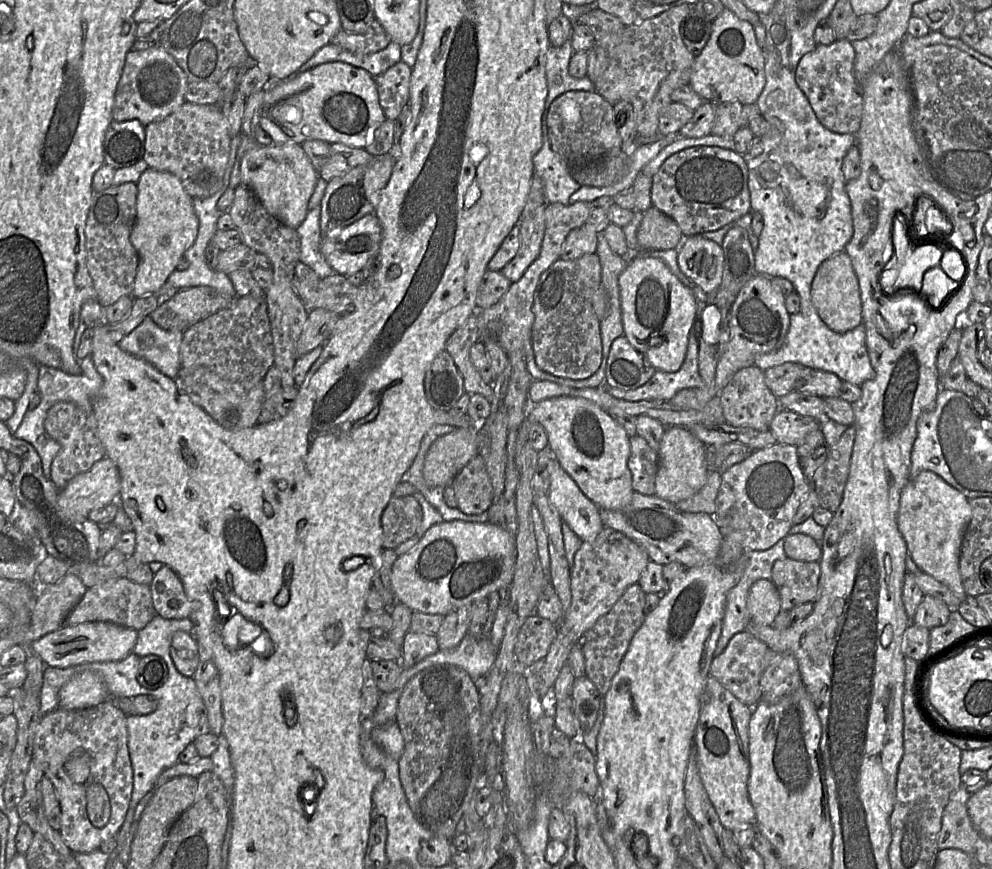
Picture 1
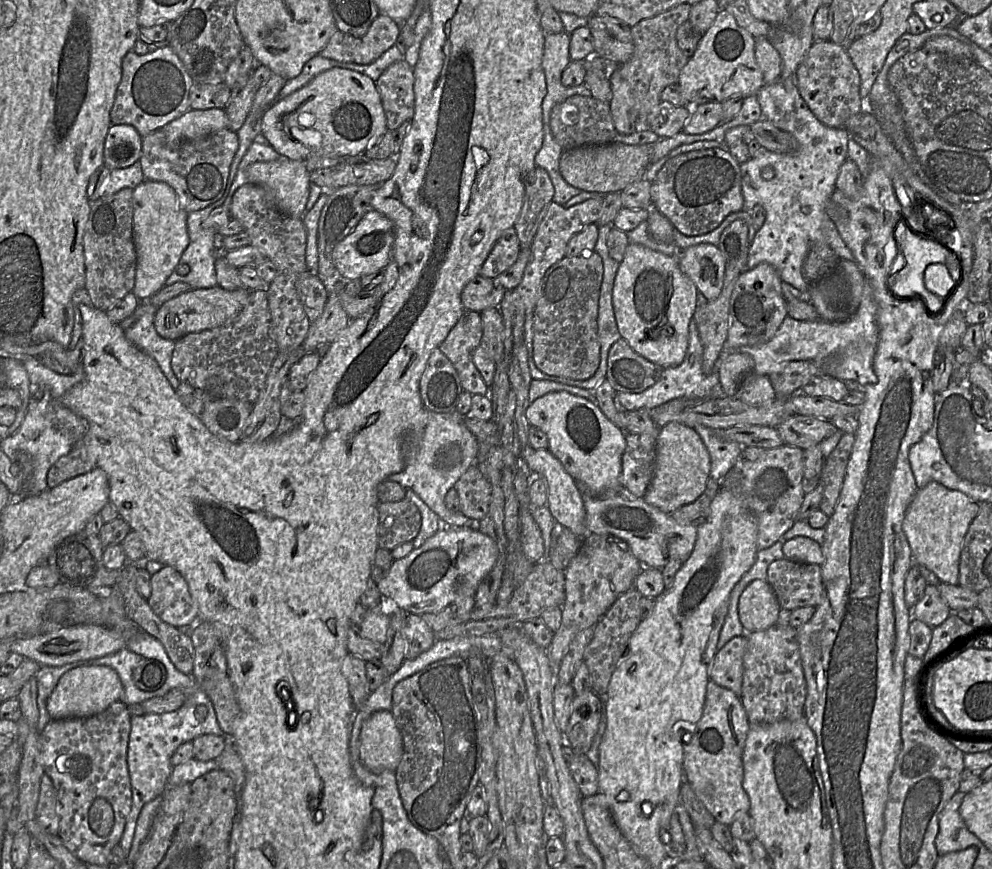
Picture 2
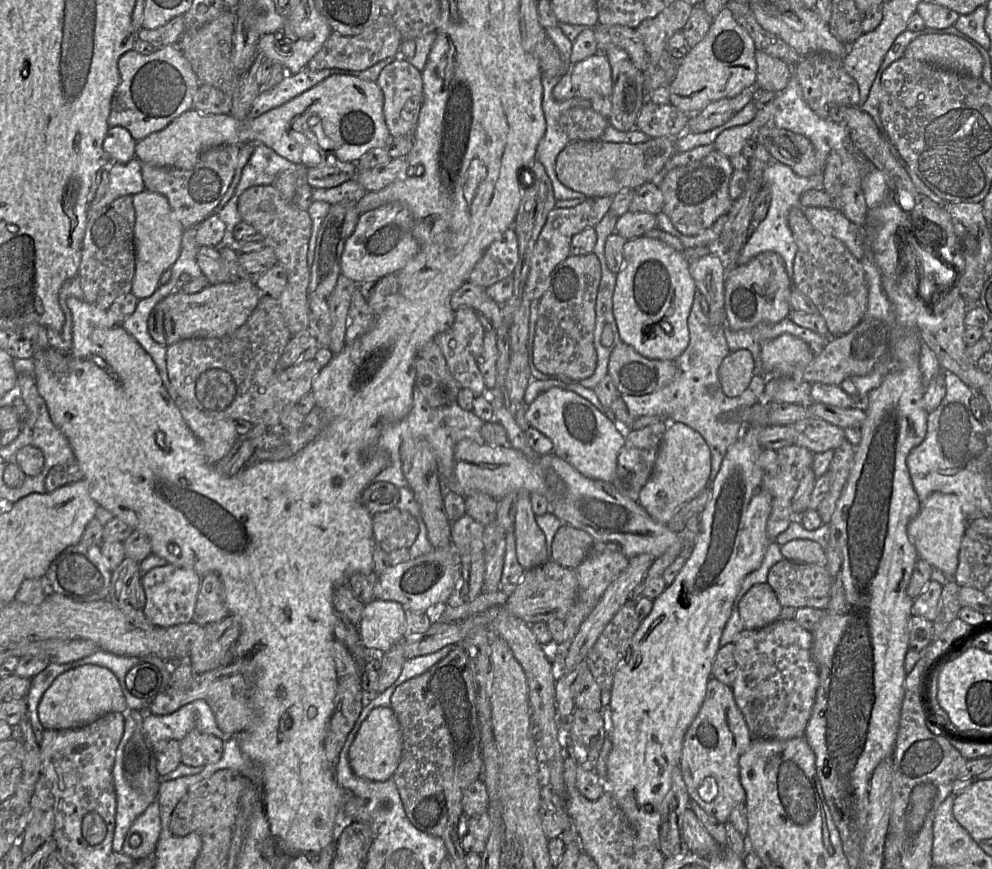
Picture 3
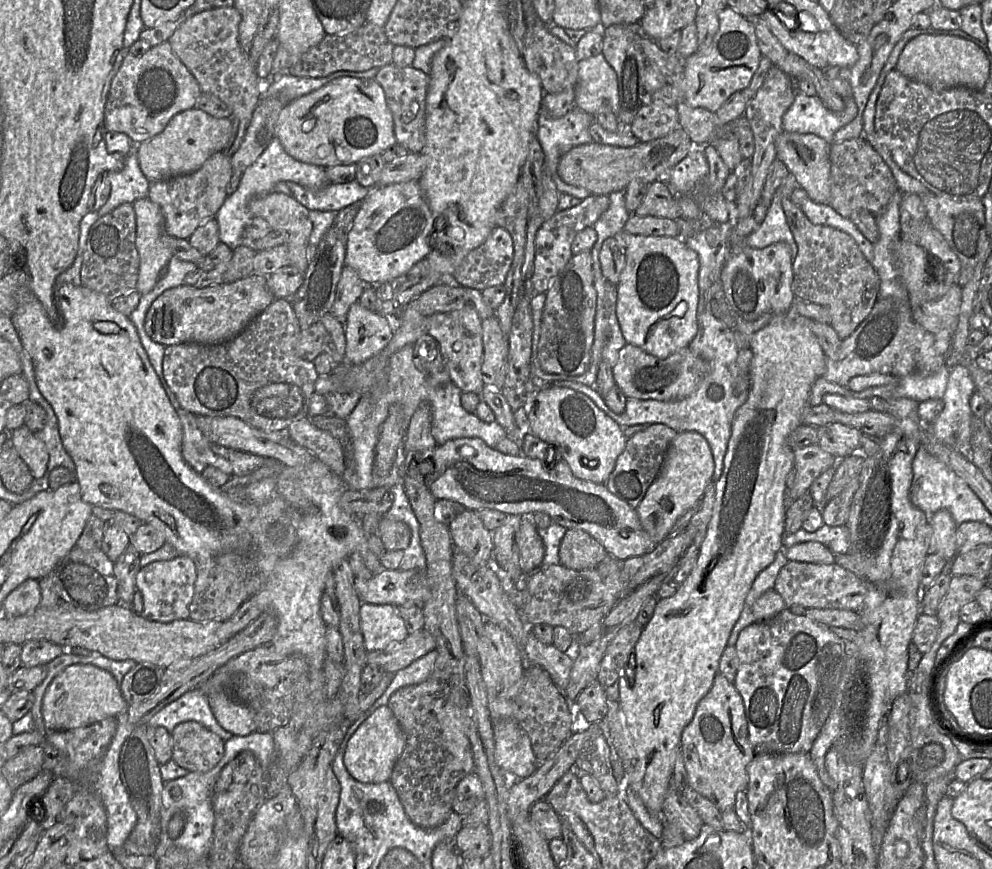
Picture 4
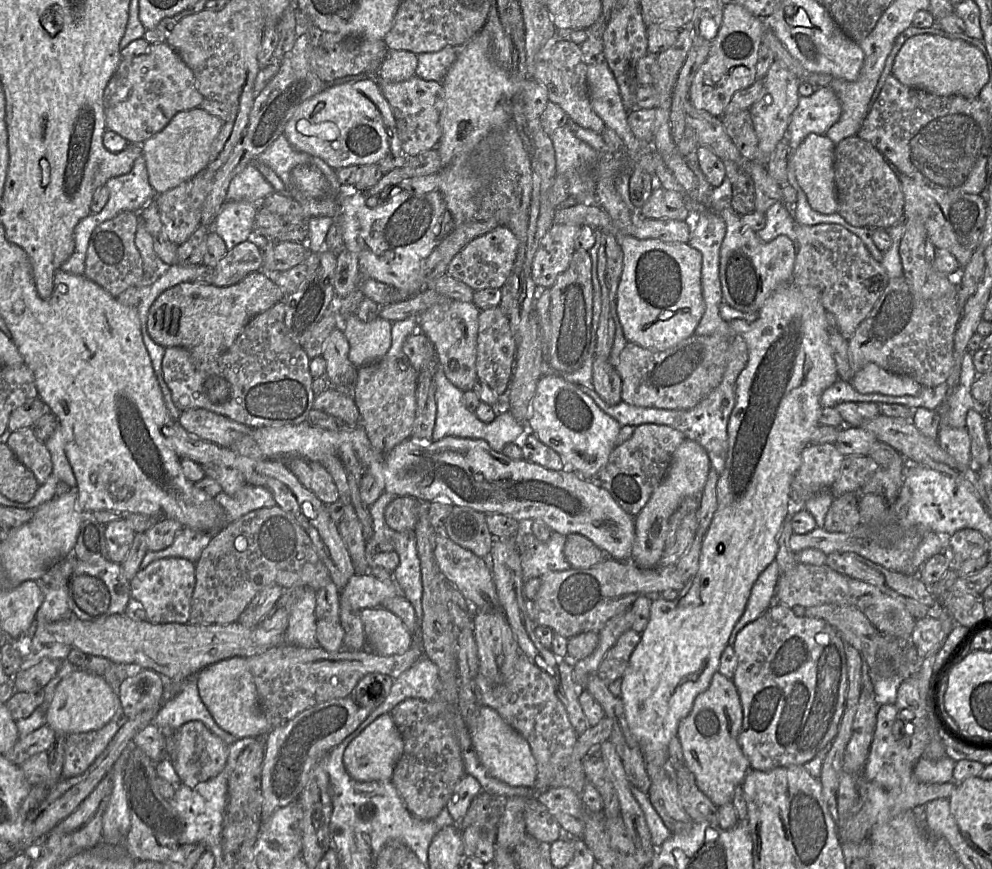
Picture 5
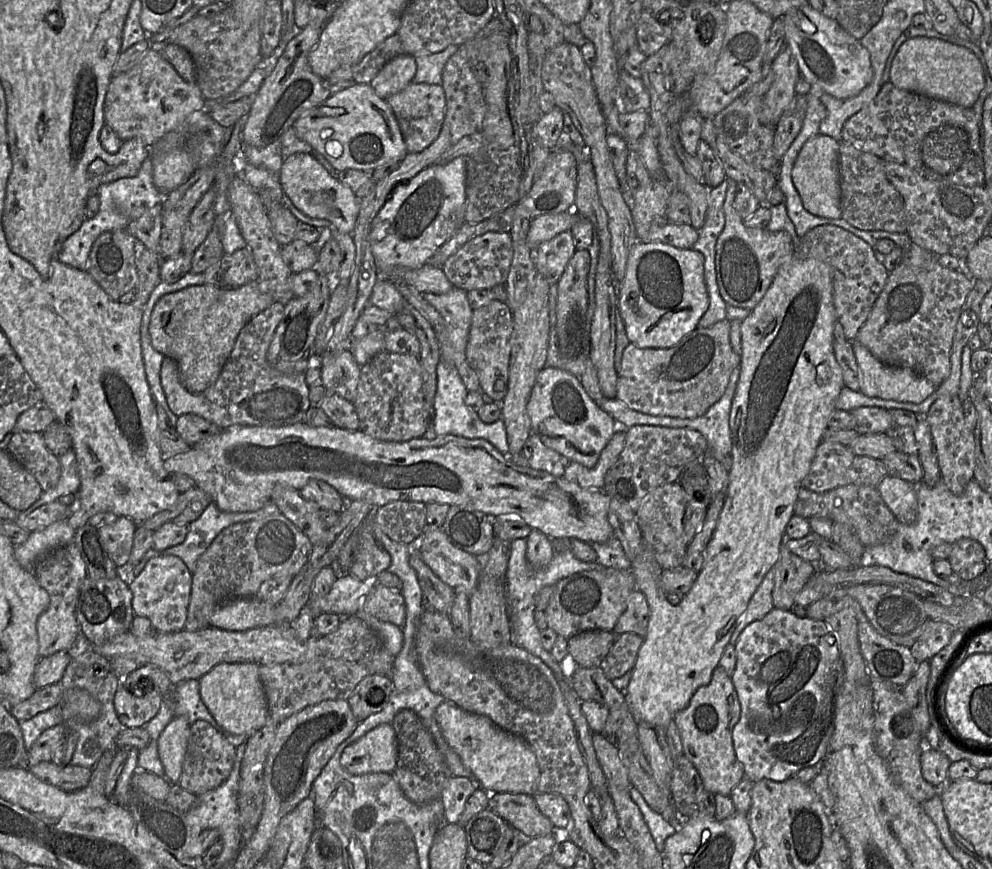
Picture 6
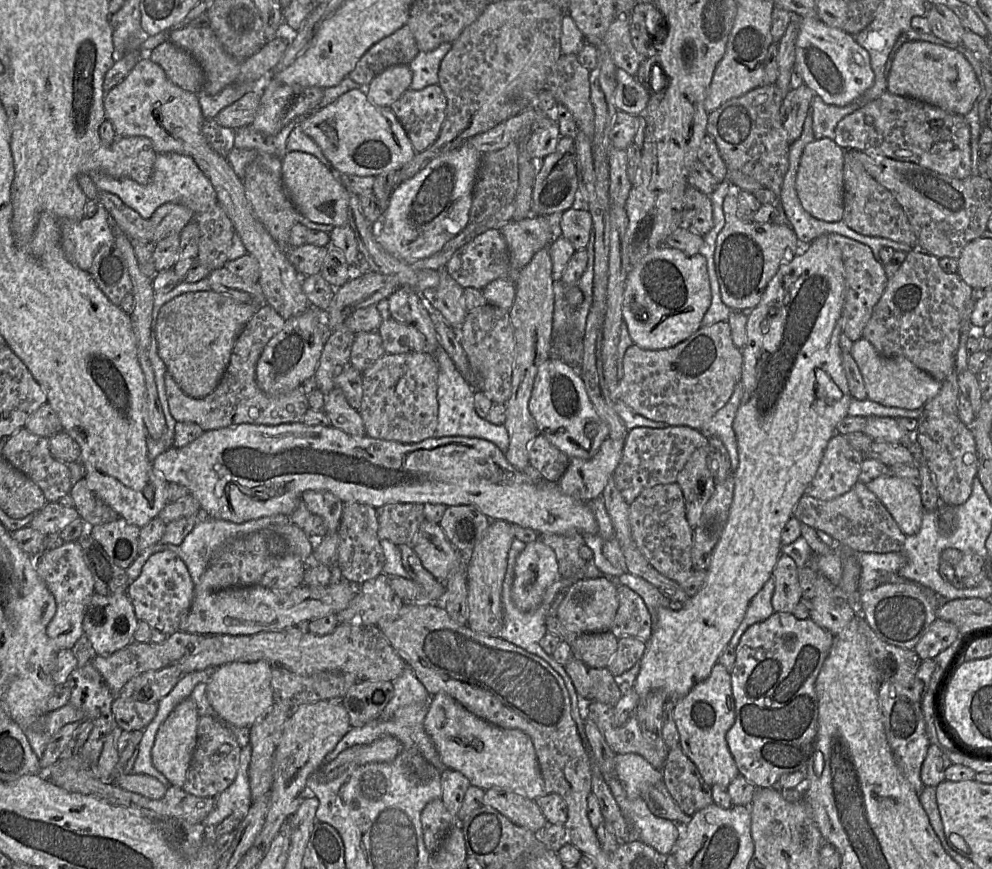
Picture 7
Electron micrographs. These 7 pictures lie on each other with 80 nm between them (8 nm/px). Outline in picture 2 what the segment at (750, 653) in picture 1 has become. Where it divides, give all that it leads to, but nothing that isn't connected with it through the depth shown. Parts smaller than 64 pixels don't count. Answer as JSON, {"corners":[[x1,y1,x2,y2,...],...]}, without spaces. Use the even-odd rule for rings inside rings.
{"corners":[[745,635,732,638,725,646,717,651,710,679,721,687,733,691,740,697,743,683,743,657,747,647]]}

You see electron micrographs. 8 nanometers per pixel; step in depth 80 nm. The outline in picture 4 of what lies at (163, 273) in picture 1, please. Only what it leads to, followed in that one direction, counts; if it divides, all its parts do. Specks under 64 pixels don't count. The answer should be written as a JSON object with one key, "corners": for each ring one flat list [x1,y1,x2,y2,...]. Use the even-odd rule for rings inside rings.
{"corners":[[148,197,136,200,133,207,136,216,135,245,140,261,136,290,143,295,154,288,159,280,159,271,173,254,161,241,164,219,160,208]]}

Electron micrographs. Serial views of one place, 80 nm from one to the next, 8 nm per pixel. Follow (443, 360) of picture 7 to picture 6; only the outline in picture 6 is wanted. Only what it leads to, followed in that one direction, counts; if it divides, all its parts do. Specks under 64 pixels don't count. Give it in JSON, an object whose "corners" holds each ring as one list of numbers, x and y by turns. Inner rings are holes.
{"corners":[[441,356,436,368,436,375,437,388,434,398,434,416,427,432,422,437,434,439,449,434,469,439,482,438,490,442,503,455,508,455,509,445,503,419,500,418,494,423,484,423,478,414,466,405,467,388,456,367,442,359]]}

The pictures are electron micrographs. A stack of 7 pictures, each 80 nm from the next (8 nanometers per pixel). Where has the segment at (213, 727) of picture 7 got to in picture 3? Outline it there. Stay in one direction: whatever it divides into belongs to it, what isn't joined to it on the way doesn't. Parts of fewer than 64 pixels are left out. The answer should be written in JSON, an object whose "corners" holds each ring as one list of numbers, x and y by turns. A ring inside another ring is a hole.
{"corners":[[192,730,180,740,181,763,187,766,213,764,222,757,223,751,223,740,197,730]]}

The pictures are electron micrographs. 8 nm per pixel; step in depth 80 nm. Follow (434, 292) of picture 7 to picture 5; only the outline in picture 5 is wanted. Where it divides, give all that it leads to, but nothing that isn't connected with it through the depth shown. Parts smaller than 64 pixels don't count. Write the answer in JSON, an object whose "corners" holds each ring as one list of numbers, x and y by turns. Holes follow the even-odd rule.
{"corners":[[447,298,418,316,419,330,433,343,438,361,448,380,463,392,473,389,477,378,477,335,480,310,473,302]]}

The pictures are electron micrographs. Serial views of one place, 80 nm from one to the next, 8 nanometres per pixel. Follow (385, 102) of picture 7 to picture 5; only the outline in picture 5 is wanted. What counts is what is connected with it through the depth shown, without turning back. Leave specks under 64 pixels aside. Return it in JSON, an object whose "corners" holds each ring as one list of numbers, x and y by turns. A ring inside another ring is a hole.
{"corners":[[389,51,379,71,381,81,401,82,411,78,416,73,417,55,410,51]]}

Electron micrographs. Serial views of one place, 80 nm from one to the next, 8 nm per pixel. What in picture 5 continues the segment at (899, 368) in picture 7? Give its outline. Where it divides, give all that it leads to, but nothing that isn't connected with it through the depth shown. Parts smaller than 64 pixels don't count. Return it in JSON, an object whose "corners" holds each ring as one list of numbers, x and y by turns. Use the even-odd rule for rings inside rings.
{"corners":[[875,363,864,365,850,384,861,394,880,393,891,396,915,396,923,387,914,379,891,373]]}

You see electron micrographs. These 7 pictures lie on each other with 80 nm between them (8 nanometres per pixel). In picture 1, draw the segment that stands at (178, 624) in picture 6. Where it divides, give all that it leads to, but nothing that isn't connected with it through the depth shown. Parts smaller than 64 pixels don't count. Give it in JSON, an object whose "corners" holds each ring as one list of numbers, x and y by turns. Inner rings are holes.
{"corners":[[163,565,150,584,152,602,157,615,165,619,190,618,191,606,176,572]]}

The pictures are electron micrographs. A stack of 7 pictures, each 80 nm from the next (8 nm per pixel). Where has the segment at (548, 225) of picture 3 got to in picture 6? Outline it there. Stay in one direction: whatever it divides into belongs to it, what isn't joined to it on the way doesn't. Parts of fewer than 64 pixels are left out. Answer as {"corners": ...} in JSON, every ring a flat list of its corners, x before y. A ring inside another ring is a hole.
{"corners":[[570,230,541,243,534,251,537,273,541,274,550,285,557,283,575,251]]}

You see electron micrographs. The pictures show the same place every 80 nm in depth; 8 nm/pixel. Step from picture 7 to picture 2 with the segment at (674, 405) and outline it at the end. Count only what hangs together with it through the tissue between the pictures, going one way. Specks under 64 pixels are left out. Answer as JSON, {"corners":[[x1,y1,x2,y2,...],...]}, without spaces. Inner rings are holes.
{"corners":[[621,337,609,350,606,379,617,392,641,393,659,380,663,369,636,353]]}

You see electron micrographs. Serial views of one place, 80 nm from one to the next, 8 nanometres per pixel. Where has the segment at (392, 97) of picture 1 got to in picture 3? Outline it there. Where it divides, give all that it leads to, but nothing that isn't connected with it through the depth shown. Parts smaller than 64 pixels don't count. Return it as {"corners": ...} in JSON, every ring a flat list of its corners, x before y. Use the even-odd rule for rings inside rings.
{"corners":[[399,50,396,58,382,69,376,82,384,95,383,112,390,135,412,136,423,102,422,72,403,59]]}

